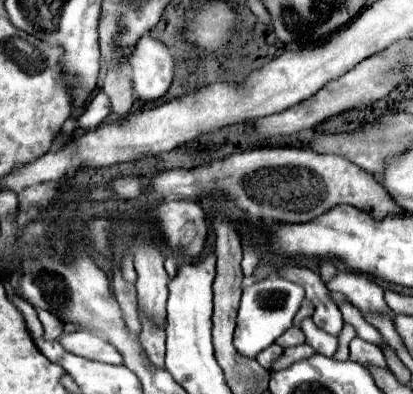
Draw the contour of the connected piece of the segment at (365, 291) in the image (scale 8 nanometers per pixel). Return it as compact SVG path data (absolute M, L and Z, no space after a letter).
M351 270L337 272L337 276L327 284L331 292L343 294L353 306L363 312L383 312L393 314L383 298L383 288L369 280L365 274L353 274Z

